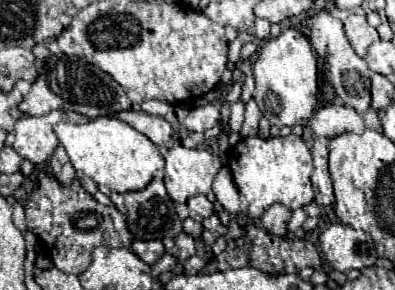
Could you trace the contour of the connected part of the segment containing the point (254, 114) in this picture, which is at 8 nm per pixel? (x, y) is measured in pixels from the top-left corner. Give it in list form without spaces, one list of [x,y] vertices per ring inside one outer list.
[[[249,100],[247,110],[245,110],[245,122],[243,122],[243,128],[241,128],[239,134],[243,138],[255,136],[257,134],[257,124],[259,124],[259,108],[257,108],[255,100]]]

